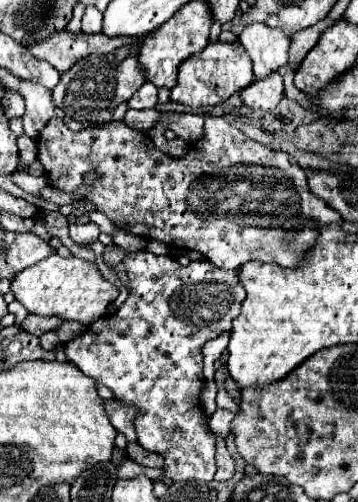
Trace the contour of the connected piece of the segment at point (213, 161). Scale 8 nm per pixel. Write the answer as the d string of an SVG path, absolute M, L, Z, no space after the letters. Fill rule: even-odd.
M53 117L37 139L39 155L37 159L47 171L47 179L51 187L75 191L83 185L83 175L89 171L99 171L103 179L91 185L93 193L89 201L93 205L81 205L73 211L75 217L87 213L91 207L103 211L111 221L115 221L121 229L141 235L147 239L157 239L167 245L175 245L175 249L193 249L203 253L215 267L223 271L233 271L245 261L265 261L277 263L281 267L297 267L305 251L313 247L317 241L317 229L307 223L309 219L319 219L321 223L337 223L341 215L327 207L319 197L315 197L307 187L305 171L295 163L289 153L267 149L249 137L245 137L239 129L229 125L223 117L205 117L205 135L195 141L185 157L169 157L159 151L151 137L139 131L133 131L123 121L111 121L105 127L87 127L83 131L71 131L63 119ZM227 145L251 145L253 147L253 163L221 163L225 157ZM297 229L293 241L283 237L283 231Z

